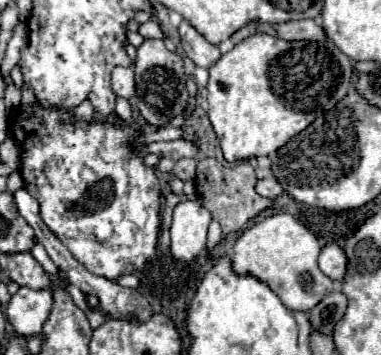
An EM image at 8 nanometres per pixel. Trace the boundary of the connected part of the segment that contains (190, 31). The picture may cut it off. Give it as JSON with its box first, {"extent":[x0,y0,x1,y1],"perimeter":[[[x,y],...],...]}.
{"extent":[178,21,222,69],"perimeter":[[[182,21],[180,27],[178,27],[178,31],[180,31],[182,45],[184,45],[188,57],[190,57],[198,67],[206,67],[206,69],[208,69],[210,65],[214,65],[214,63],[220,59],[222,53],[220,53],[220,49],[218,49],[218,45],[208,43],[188,21]]]}

